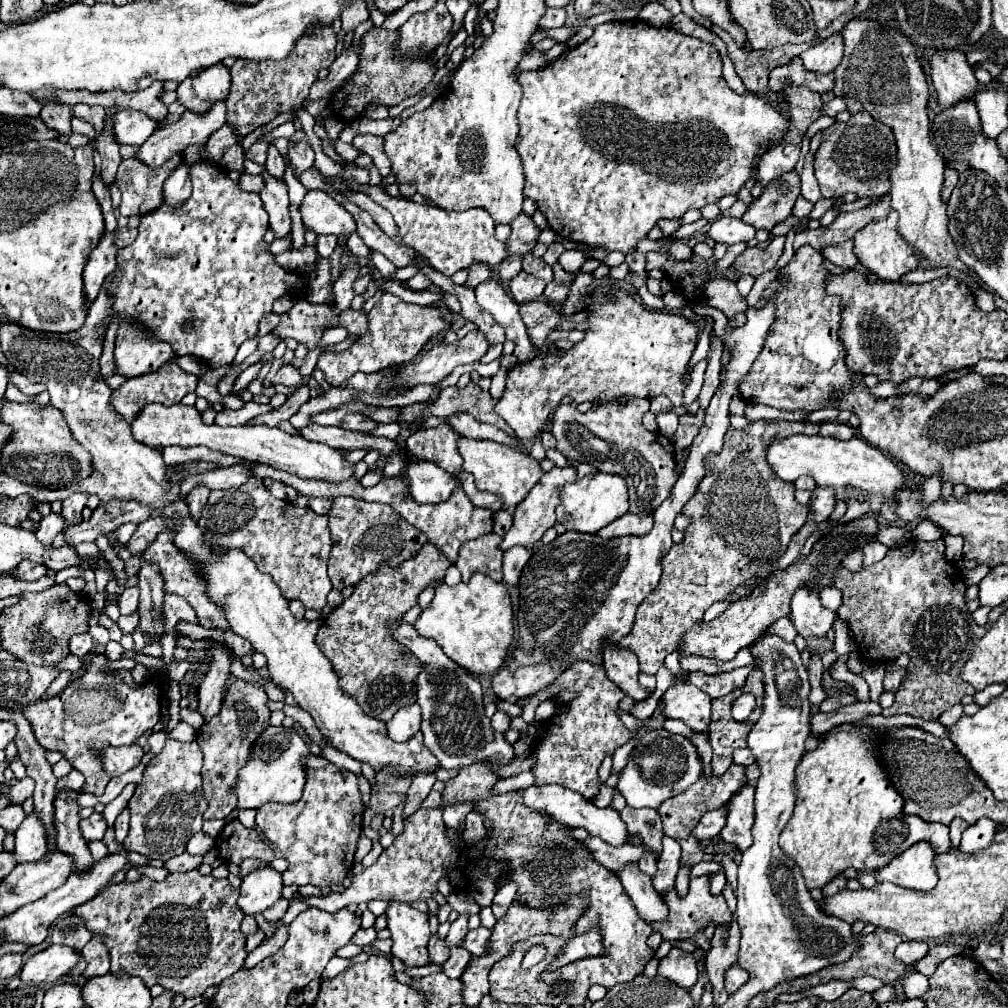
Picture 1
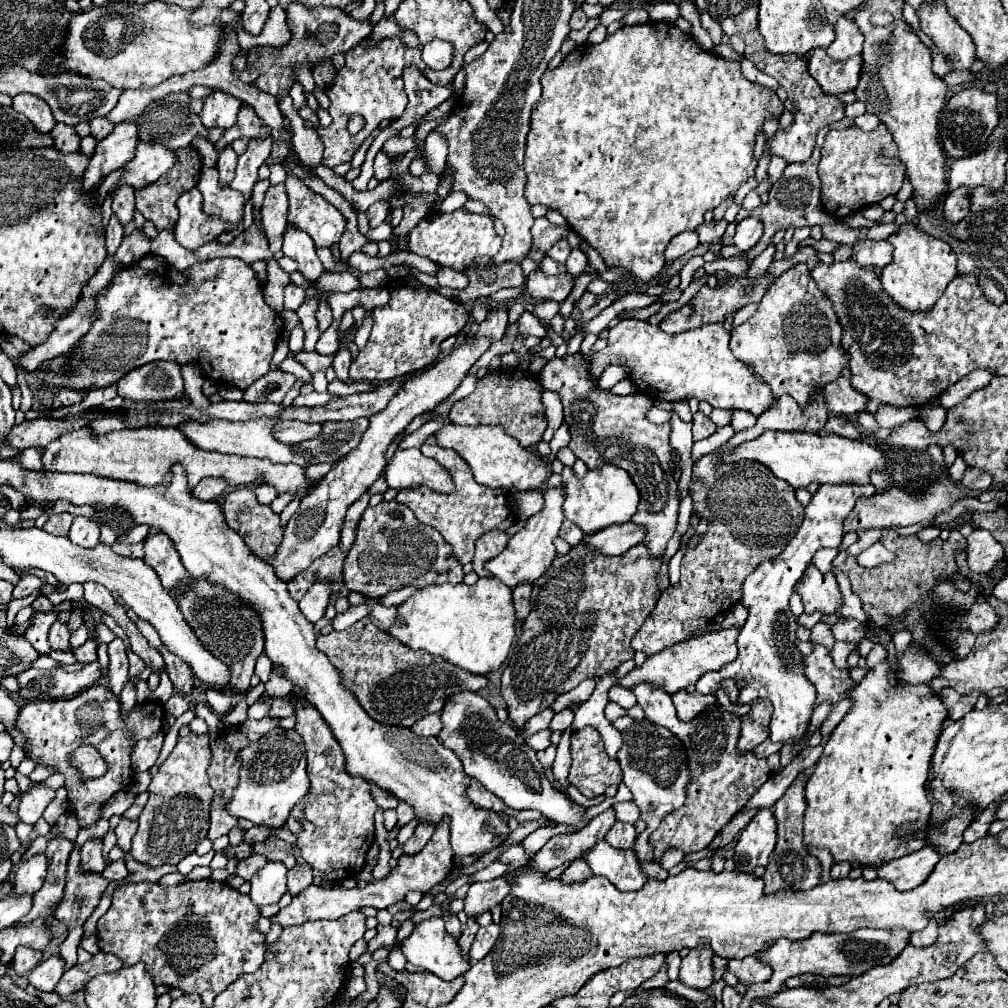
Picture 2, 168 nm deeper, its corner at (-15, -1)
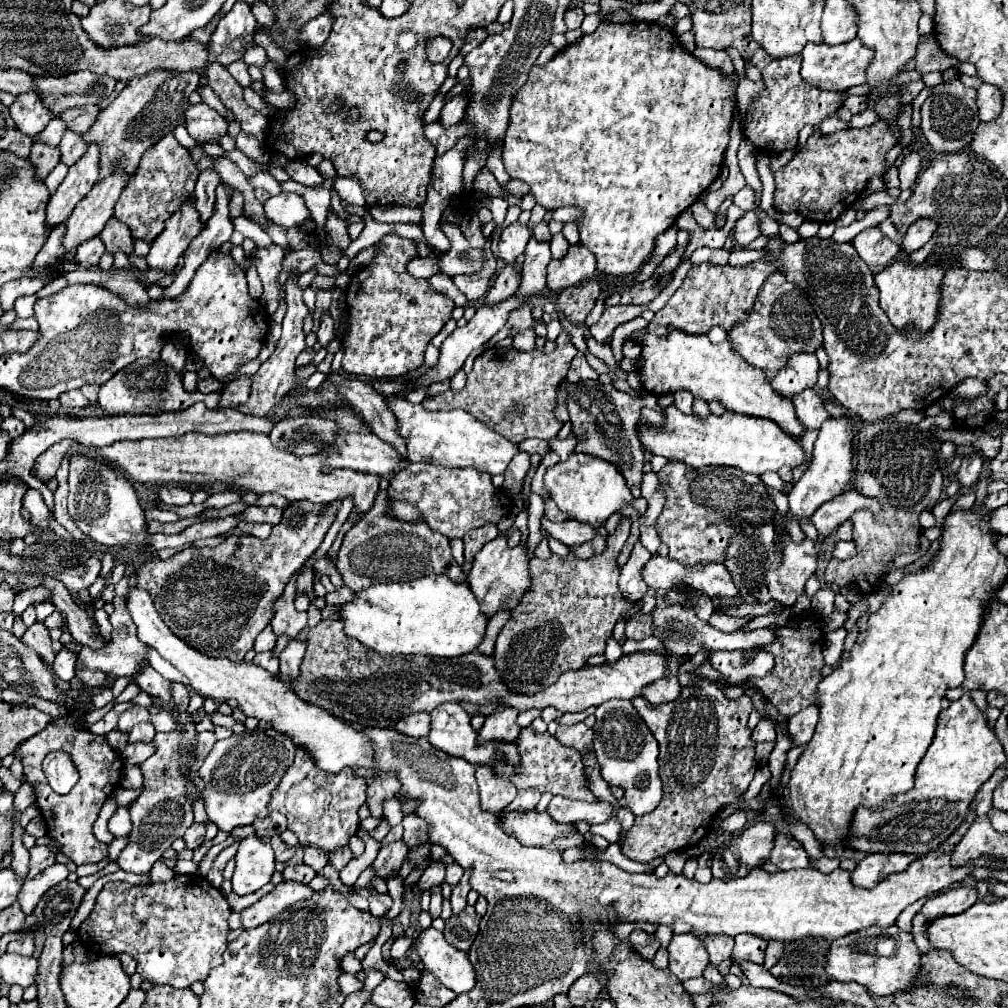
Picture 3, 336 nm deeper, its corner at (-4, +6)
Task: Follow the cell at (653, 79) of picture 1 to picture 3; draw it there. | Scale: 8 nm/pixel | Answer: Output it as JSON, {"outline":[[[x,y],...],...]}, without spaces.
{"outline":[[[624,22],[624,24],[600,24],[596,32],[582,36],[576,44],[560,50],[546,66],[534,66],[528,78],[528,84],[520,88],[520,96],[516,96],[516,104],[512,104],[510,112],[510,128],[504,138],[502,160],[510,178],[524,180],[530,186],[530,194],[536,202],[548,210],[560,206],[576,206],[582,210],[582,216],[576,220],[580,230],[580,244],[586,246],[596,256],[596,268],[608,276],[630,276],[638,272],[654,252],[656,238],[666,232],[676,218],[690,208],[702,190],[706,190],[722,170],[724,152],[730,142],[730,128],[734,122],[734,106],[736,106],[736,88],[740,76],[736,72],[724,74],[720,68],[710,68],[700,62],[696,56],[684,50],[678,36],[658,22]]]}

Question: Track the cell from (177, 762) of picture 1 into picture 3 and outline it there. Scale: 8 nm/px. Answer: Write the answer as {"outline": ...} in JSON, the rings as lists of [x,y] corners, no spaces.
{"outline":[[[174,730],[168,734],[156,734],[154,744],[156,752],[140,764],[140,770],[144,774],[144,790],[142,794],[128,806],[130,818],[132,818],[132,832],[128,836],[126,848],[118,856],[118,866],[126,872],[134,874],[148,874],[154,862],[172,846],[176,838],[182,838],[184,832],[194,822],[192,812],[192,800],[186,796],[186,790],[190,786],[190,778],[184,774],[184,764],[190,760],[190,752],[184,752],[180,746],[184,732]]]}

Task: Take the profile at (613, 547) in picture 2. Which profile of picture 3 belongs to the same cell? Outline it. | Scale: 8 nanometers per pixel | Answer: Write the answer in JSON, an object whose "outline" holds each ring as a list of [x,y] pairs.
{"outline":[[[542,518],[542,528],[546,528],[554,538],[564,542],[566,546],[580,546],[598,536],[598,528],[592,524],[582,524],[578,520],[564,520],[560,524],[552,524]]]}

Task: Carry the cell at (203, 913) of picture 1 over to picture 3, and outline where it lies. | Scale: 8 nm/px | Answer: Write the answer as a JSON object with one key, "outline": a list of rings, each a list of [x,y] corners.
{"outline":[[[174,876],[166,884],[132,886],[128,882],[108,882],[96,898],[94,910],[80,924],[78,936],[88,952],[118,954],[126,952],[138,962],[138,974],[152,984],[170,984],[172,988],[188,988],[194,982],[204,982],[208,972],[224,962],[222,954],[228,948],[228,918],[232,908],[226,896],[214,888],[204,876]]]}

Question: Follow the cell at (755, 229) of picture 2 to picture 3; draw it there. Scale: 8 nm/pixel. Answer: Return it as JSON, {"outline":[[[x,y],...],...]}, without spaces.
{"outline":[[[746,212],[734,226],[732,238],[738,246],[748,246],[752,240],[756,240],[760,236],[760,228],[758,228],[758,218],[754,212]]]}

